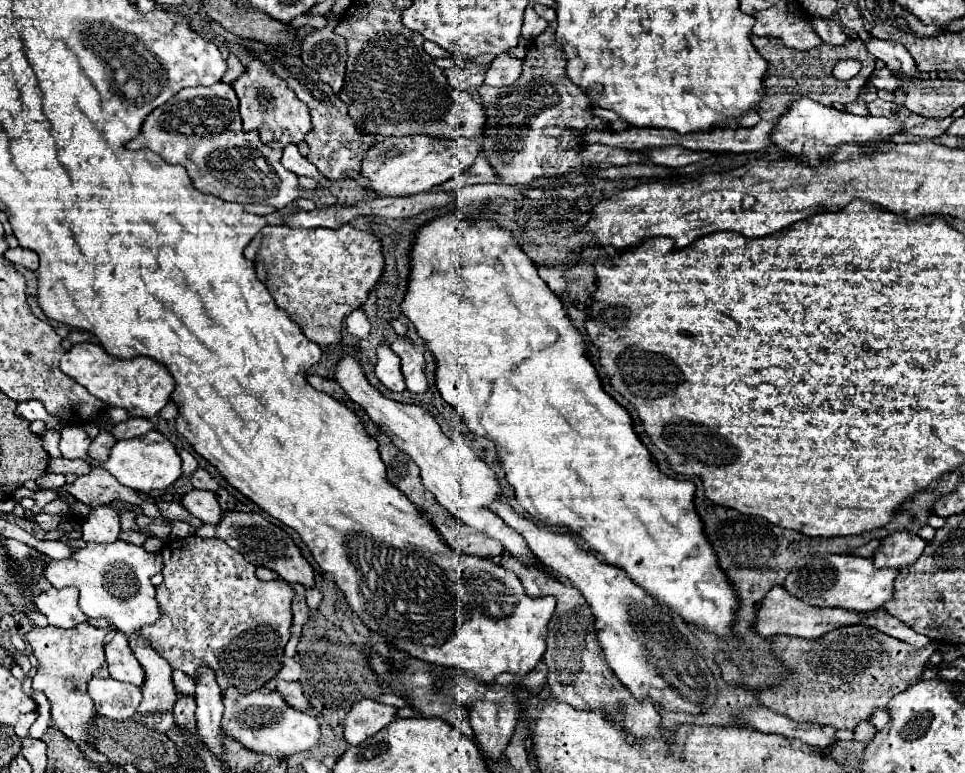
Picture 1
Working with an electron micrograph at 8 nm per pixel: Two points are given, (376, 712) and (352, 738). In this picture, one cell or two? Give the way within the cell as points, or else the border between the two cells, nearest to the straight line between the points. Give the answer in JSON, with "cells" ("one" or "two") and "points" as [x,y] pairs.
{"cells":"one","points":[[366,725]]}

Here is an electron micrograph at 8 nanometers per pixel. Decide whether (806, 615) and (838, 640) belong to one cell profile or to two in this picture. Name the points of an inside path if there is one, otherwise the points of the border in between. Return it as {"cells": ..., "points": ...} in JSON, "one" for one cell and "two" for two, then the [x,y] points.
{"cells":"two","points":[[770,638],[783,634],[805,639],[819,639],[819,637],[825,636],[828,632],[833,632],[841,627],[864,623]]}

